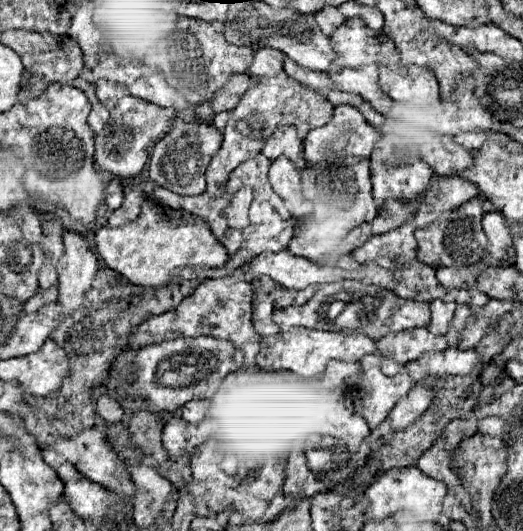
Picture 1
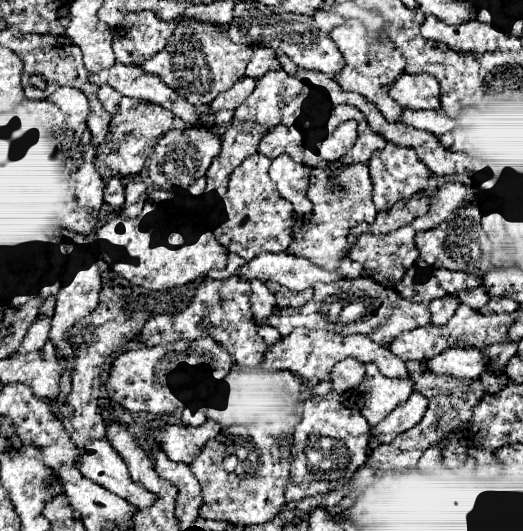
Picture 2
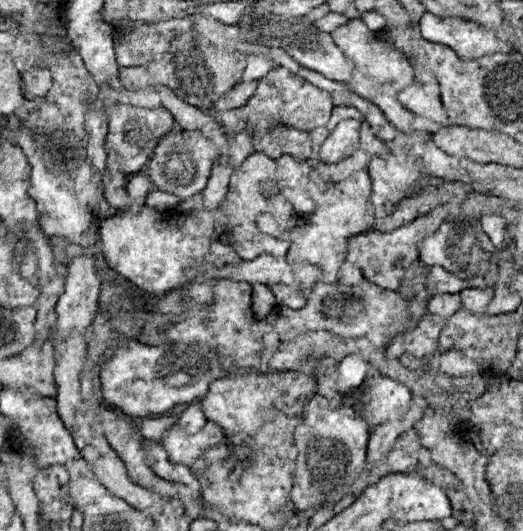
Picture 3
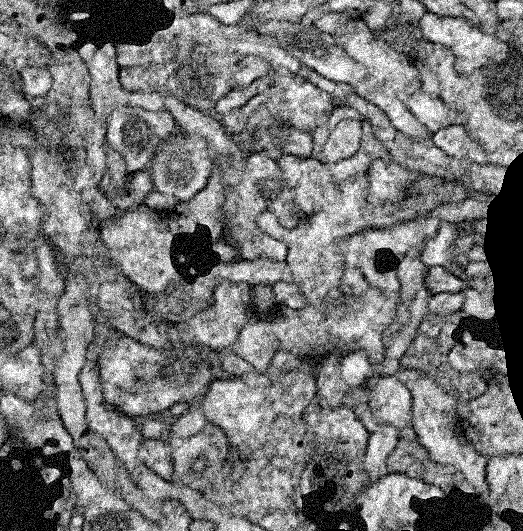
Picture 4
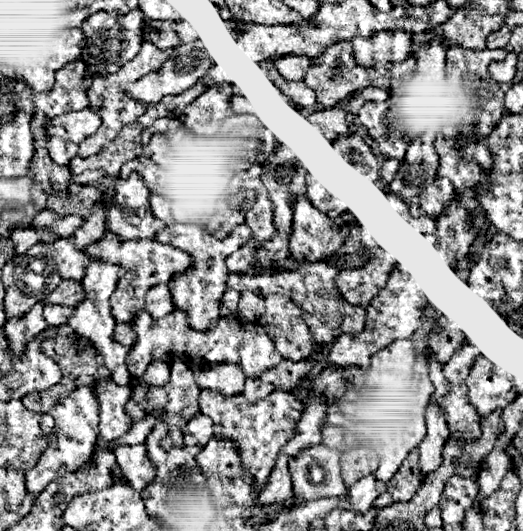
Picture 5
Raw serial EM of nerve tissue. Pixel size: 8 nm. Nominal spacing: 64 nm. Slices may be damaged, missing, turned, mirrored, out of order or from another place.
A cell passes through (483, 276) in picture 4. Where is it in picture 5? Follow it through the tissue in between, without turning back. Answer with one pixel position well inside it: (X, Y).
(35, 274)

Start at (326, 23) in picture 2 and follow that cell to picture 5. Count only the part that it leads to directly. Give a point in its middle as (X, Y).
(169, 35)

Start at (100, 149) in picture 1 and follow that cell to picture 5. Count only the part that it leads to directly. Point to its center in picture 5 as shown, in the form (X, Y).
(393, 124)

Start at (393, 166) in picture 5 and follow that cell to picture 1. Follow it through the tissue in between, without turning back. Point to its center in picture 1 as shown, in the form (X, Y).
(131, 206)

